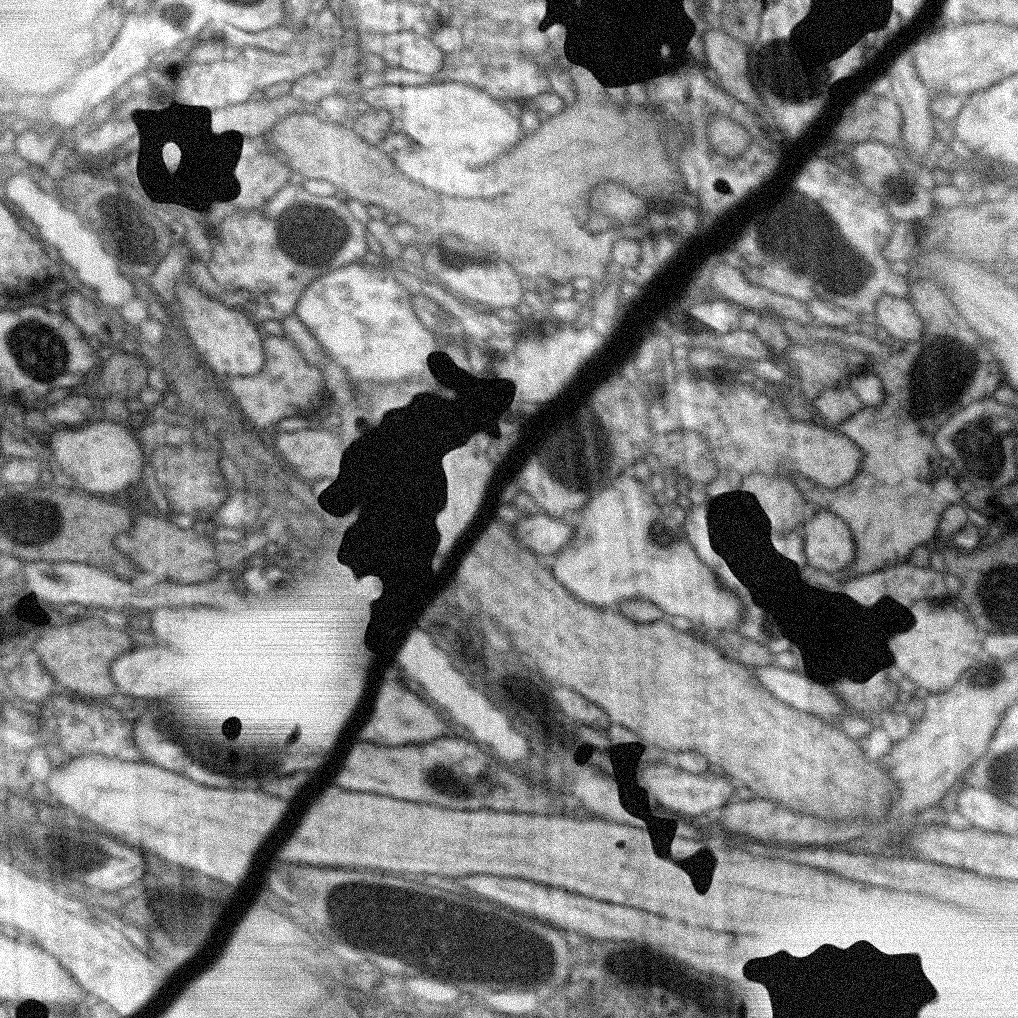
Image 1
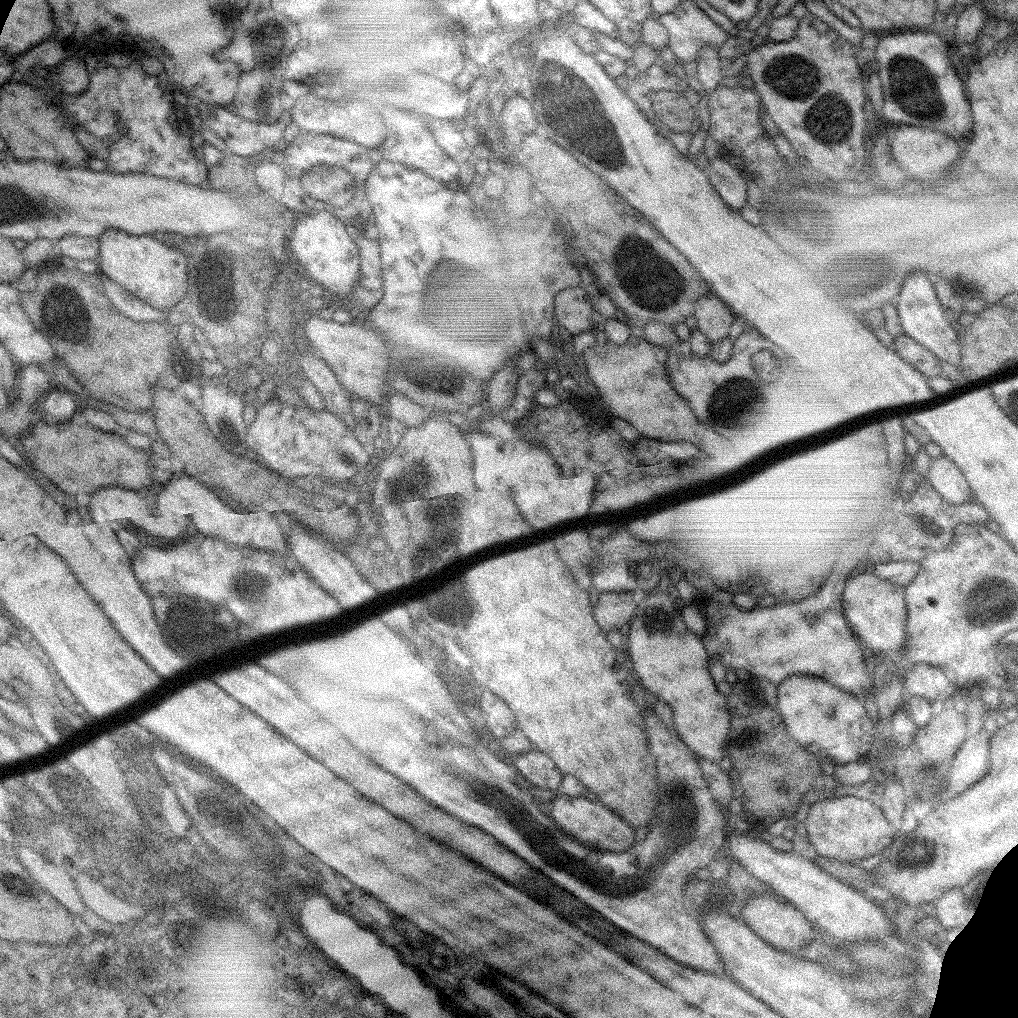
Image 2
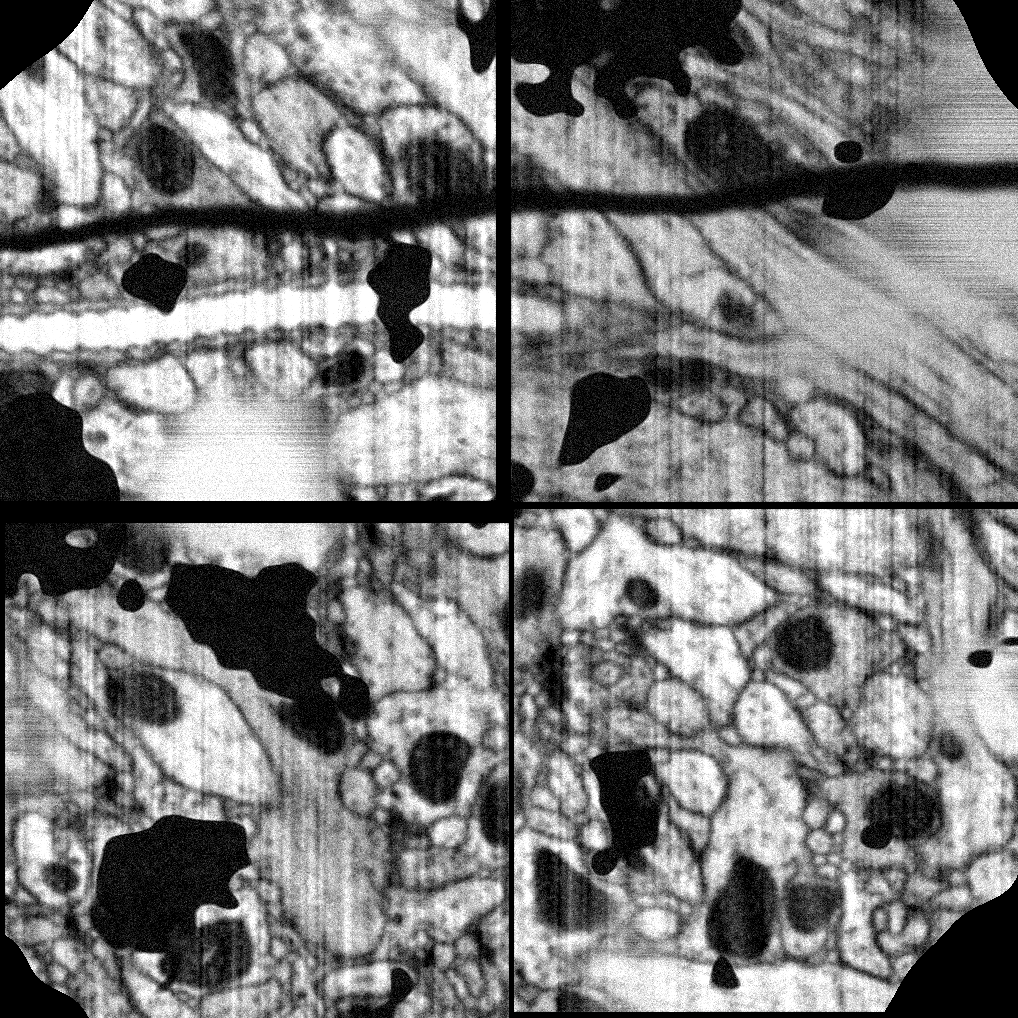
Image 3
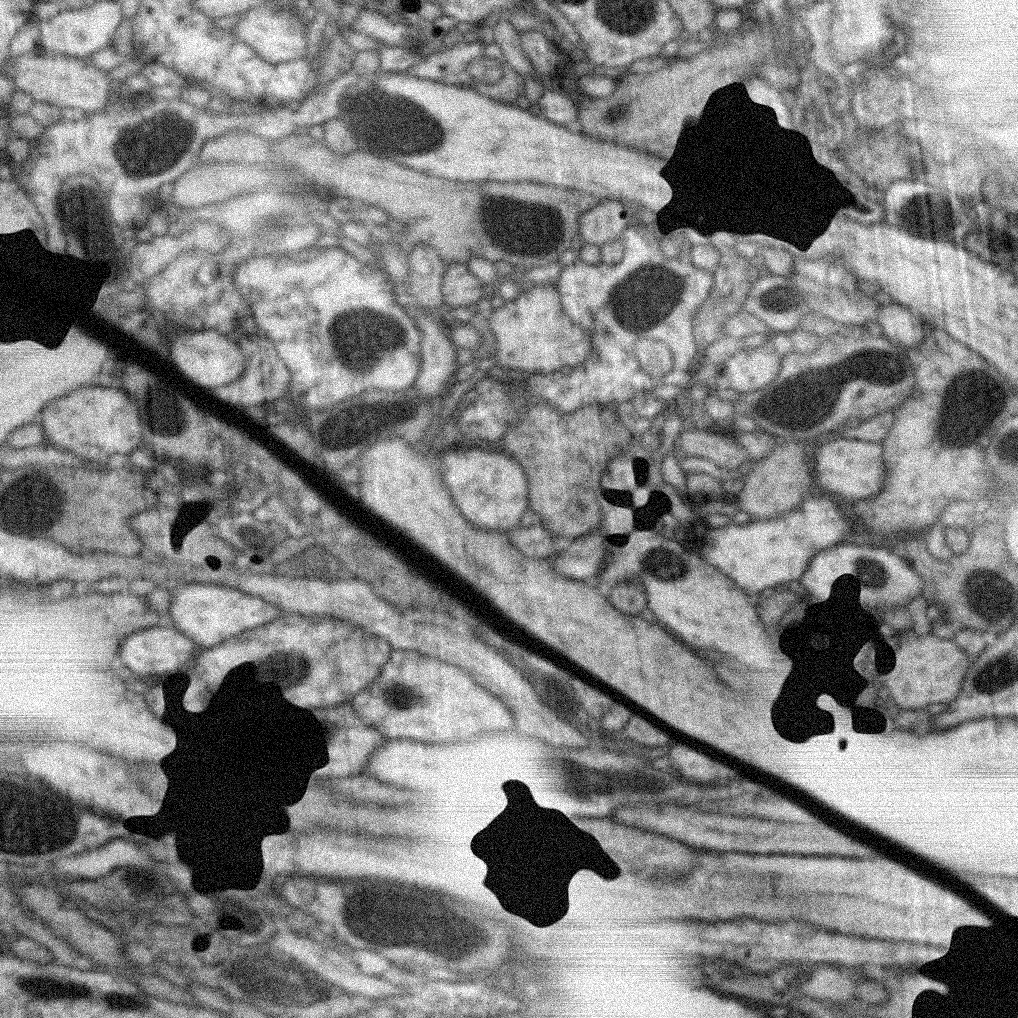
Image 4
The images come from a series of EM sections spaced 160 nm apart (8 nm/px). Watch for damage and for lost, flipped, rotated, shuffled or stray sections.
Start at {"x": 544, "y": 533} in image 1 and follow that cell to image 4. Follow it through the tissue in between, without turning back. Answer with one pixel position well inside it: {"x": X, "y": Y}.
{"x": 584, "y": 559}

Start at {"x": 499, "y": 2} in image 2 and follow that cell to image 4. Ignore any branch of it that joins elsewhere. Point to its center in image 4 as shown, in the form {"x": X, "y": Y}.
{"x": 278, "y": 37}

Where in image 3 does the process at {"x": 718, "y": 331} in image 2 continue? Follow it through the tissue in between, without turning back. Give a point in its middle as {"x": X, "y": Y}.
{"x": 358, "y": 788}

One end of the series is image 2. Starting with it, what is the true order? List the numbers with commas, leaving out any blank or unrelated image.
2, 4, 3, 1

